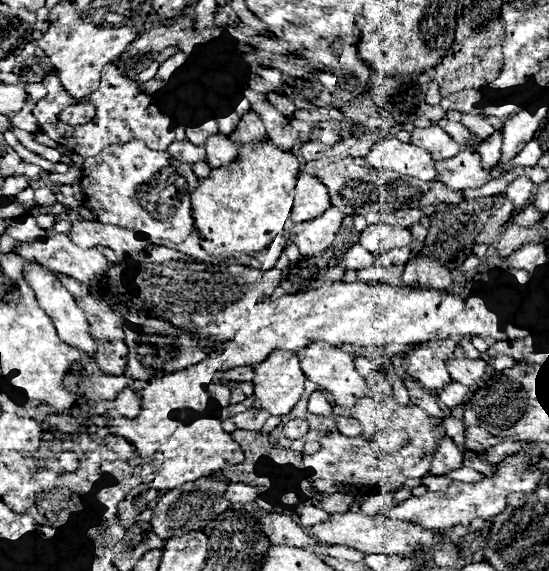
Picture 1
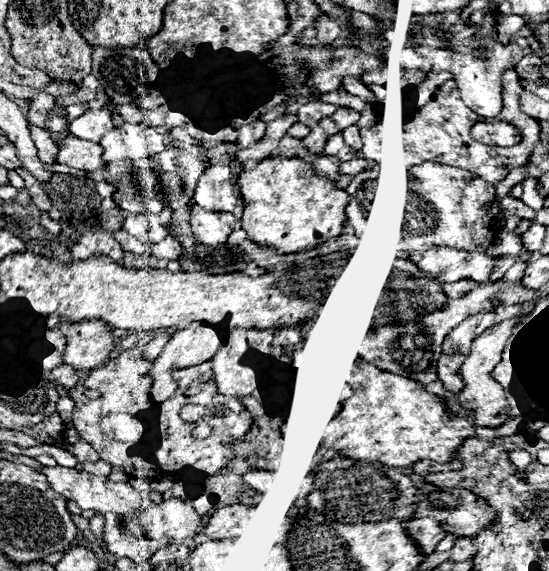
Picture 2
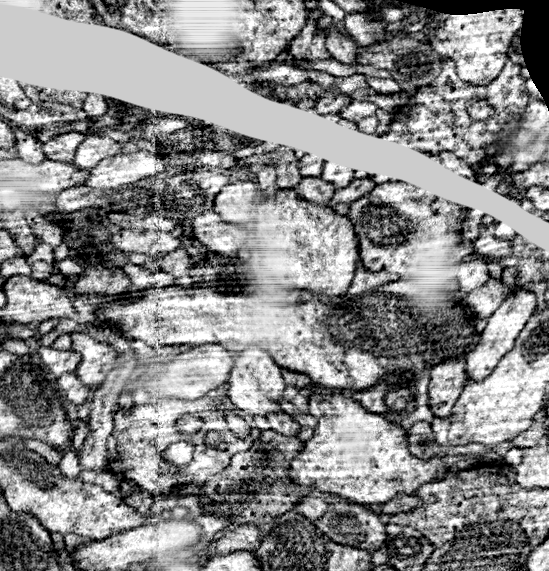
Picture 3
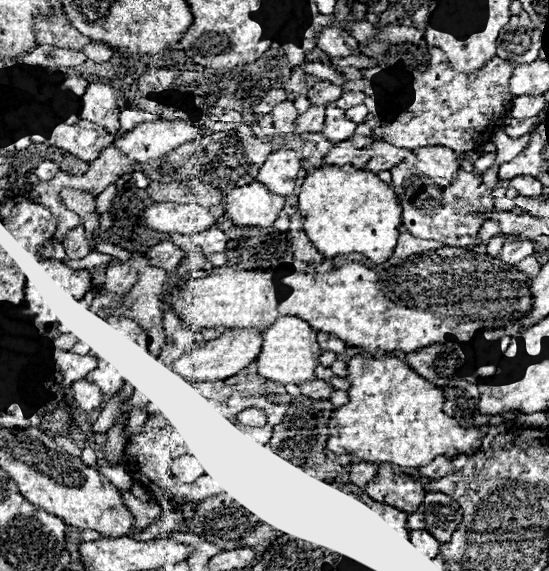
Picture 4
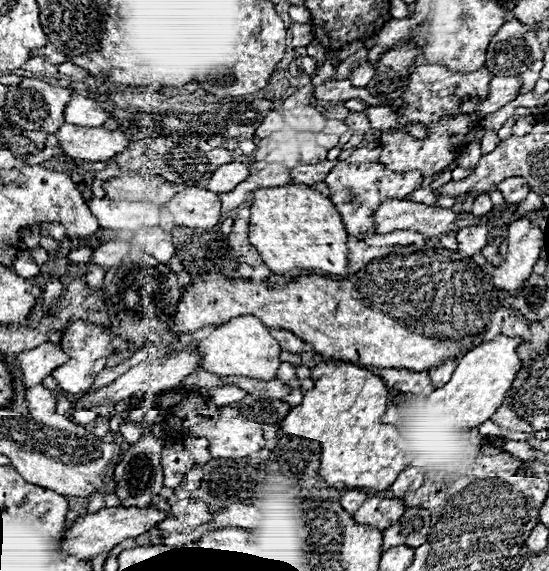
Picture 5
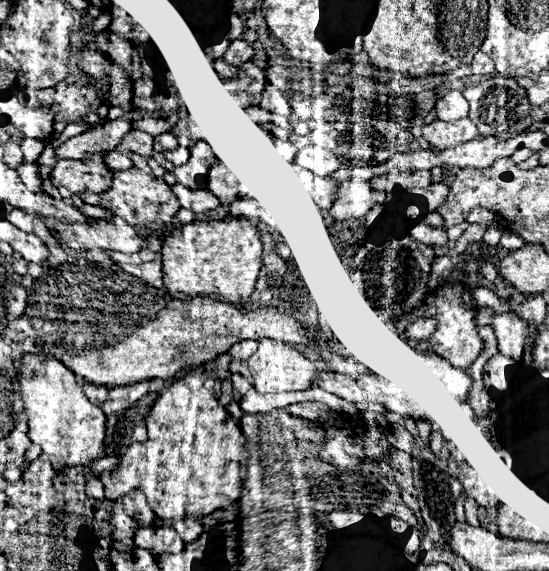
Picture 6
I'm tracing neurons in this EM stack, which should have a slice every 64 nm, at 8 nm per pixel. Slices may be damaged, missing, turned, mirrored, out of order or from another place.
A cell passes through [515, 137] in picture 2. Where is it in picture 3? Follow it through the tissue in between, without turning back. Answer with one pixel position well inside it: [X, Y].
[481, 110]

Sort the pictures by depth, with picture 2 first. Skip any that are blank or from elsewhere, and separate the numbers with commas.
2, 1, 3, 4, 5, 6

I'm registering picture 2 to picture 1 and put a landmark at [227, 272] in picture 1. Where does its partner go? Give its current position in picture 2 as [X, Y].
[312, 267]

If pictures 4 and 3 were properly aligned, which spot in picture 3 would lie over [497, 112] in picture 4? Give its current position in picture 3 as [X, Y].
[510, 120]

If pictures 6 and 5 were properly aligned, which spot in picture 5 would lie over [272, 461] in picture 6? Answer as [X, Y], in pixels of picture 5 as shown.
[295, 448]

